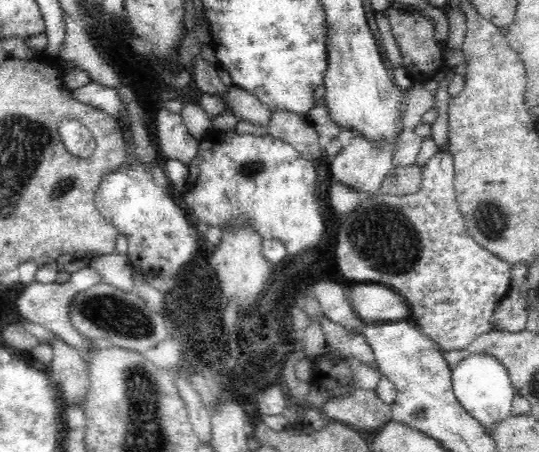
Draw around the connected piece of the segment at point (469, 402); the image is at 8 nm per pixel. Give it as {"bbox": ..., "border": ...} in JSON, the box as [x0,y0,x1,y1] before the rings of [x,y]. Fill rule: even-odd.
{"bbox":[452,355,518,429],"border":[[[470,355],[458,361],[458,365],[452,369],[452,385],[460,405],[488,429],[494,429],[494,425],[498,425],[500,421],[512,415],[514,397],[518,395],[518,391],[512,385],[506,367],[498,359],[490,355]]]}

